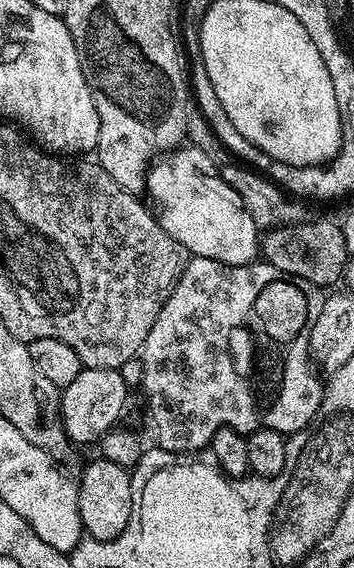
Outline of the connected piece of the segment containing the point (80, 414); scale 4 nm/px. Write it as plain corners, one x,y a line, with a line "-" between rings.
84,367
62,388
59,396
59,416
63,418
63,428
72,444
91,443
98,444
99,439
111,427
120,422
123,415
123,406
127,403
127,383
123,380
124,372
119,369
97,369
96,367

